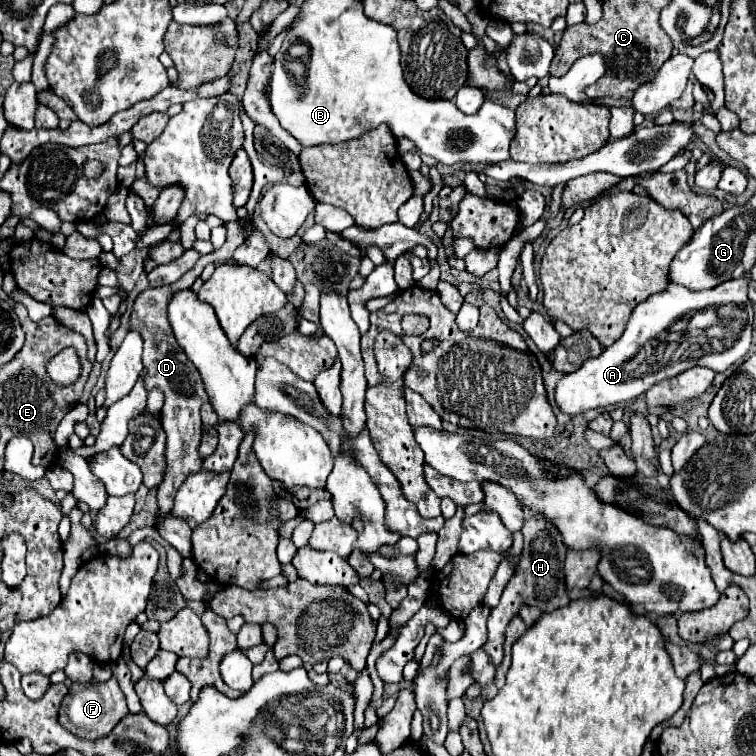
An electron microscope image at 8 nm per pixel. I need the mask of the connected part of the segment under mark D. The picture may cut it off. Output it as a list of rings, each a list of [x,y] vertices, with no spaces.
[[[238,222],[226,224],[227,239],[224,245],[214,252],[202,255],[198,264],[186,272],[180,280],[176,280],[172,286],[162,286],[162,288],[148,288],[140,292],[132,304],[132,316],[130,316],[130,330],[138,330],[144,338],[144,386],[146,390],[158,388],[164,394],[164,408],[162,408],[162,428],[168,436],[166,444],[166,470],[164,470],[164,480],[158,486],[158,514],[166,514],[172,510],[174,496],[180,488],[180,484],[186,480],[188,474],[202,470],[202,456],[200,456],[200,442],[202,442],[202,420],[200,420],[200,406],[208,400],[200,372],[194,364],[190,364],[190,358],[184,354],[184,350],[178,346],[172,326],[166,318],[166,304],[170,300],[170,292],[178,292],[182,288],[190,288],[196,278],[202,274],[204,268],[213,262],[221,262],[232,257],[234,251],[245,241],[242,227]]]

